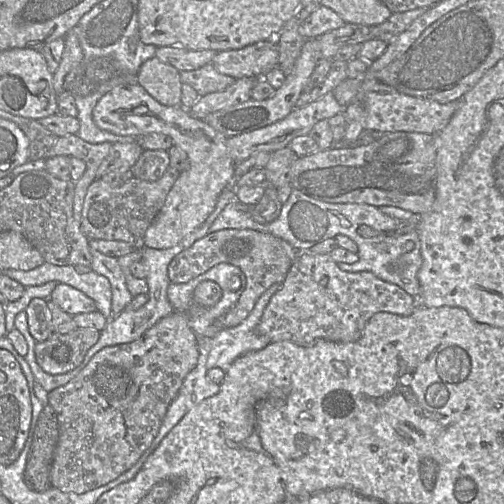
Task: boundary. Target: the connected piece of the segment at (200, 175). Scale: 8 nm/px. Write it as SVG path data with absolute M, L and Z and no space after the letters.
M138 82L122 84L107 92L93 110L96 125L121 136L141 138L150 133L171 136L188 155L189 167L180 173L160 212L145 233L145 247L167 249L197 230L213 212L223 190L235 179L236 163L227 149L227 137L206 120L194 117L180 106L161 104Z

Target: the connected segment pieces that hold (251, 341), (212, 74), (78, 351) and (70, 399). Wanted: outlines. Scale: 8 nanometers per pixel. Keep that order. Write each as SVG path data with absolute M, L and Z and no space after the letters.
M280 283L273 284L259 297L253 310L241 323L221 330L212 338L208 369L221 368L226 372L240 356L261 350L270 343L269 338L256 334L255 329L270 299L280 287Z
M212 63L180 74L182 83L192 86L200 96L222 91L236 81L235 78L220 73Z
M89 327L77 328L67 334L53 332L47 340L36 343L36 361L48 374L67 373L81 365L99 336L100 331Z
M173 311L139 339L98 351L72 380L48 392L48 402L56 411L59 426L59 439L50 470L52 487L62 492L83 494L129 470L151 447L170 404L187 374L196 367L198 358L197 335L190 327L187 315Z

